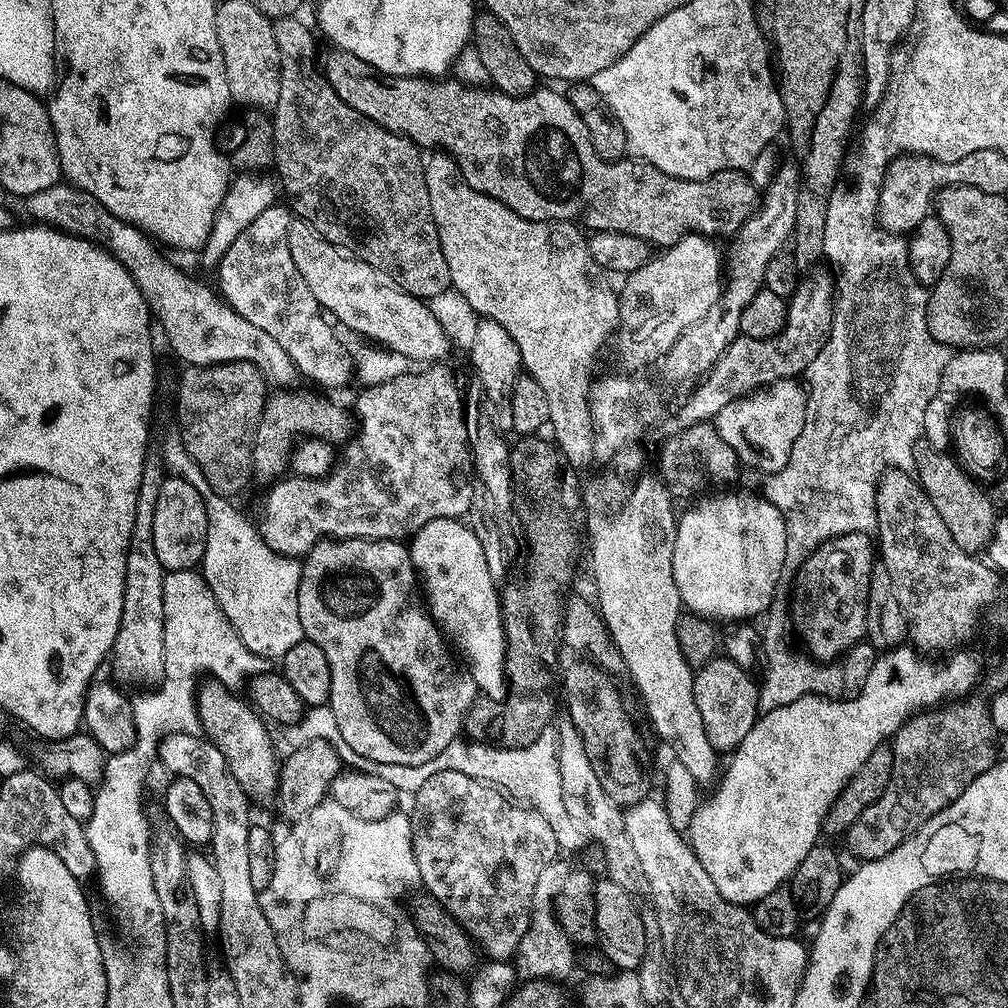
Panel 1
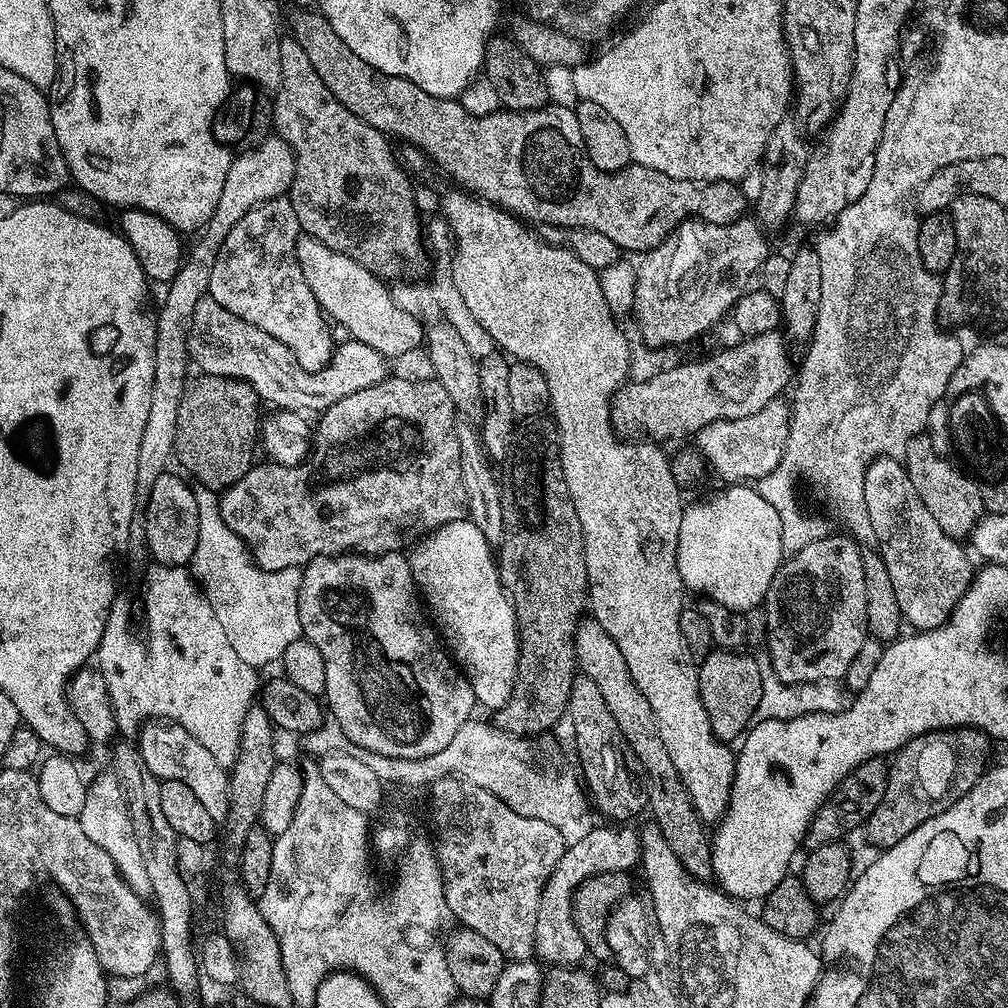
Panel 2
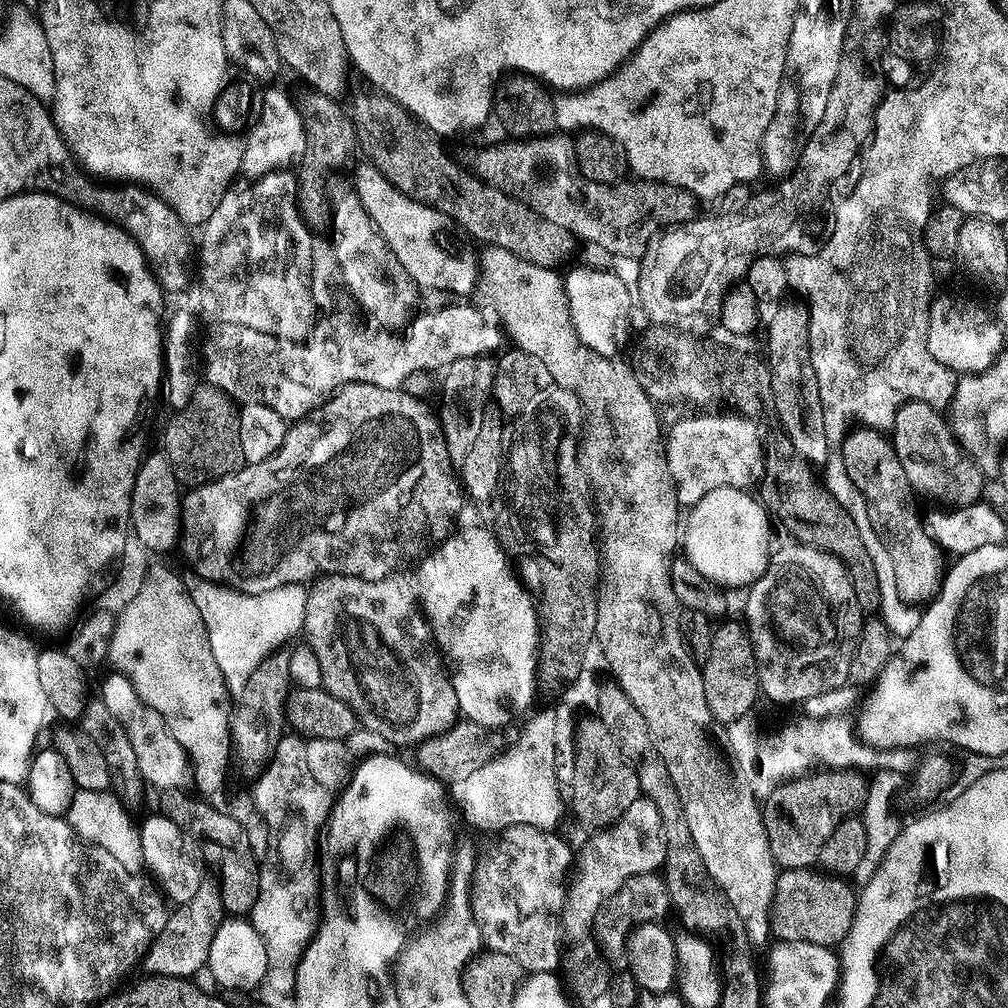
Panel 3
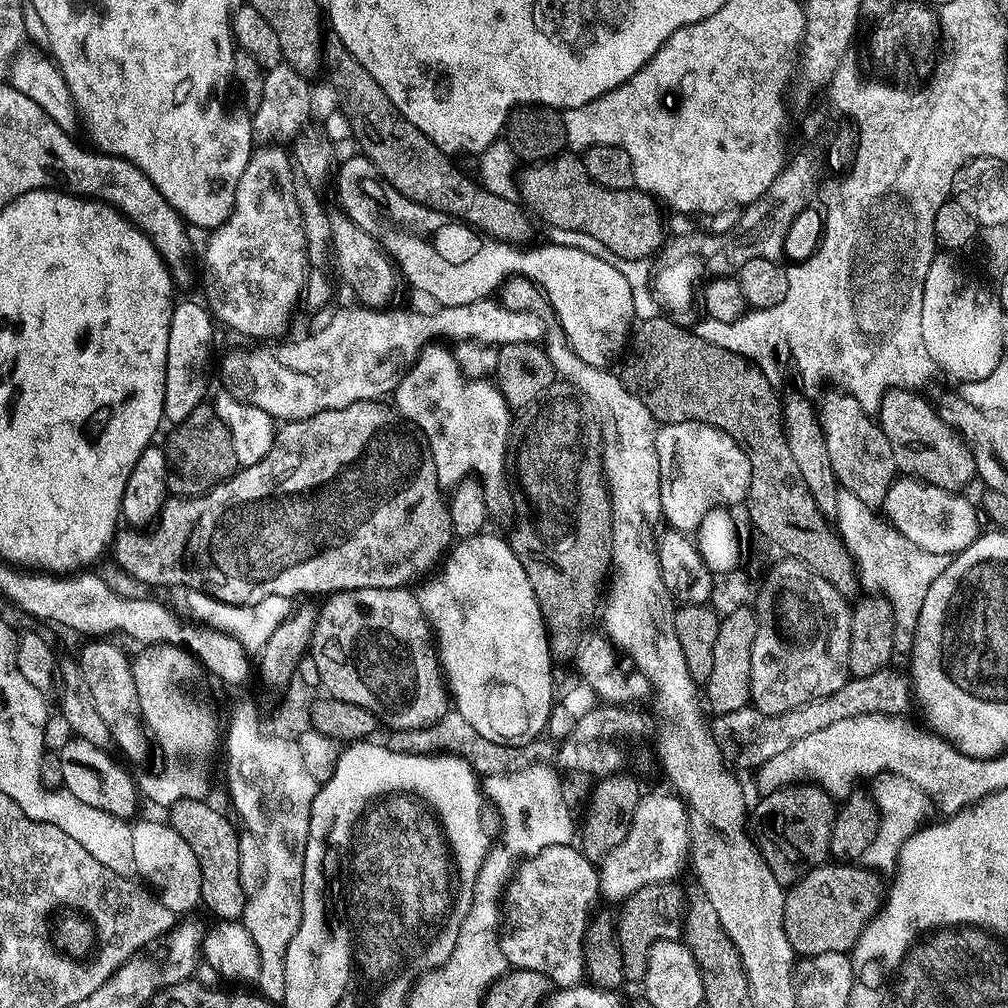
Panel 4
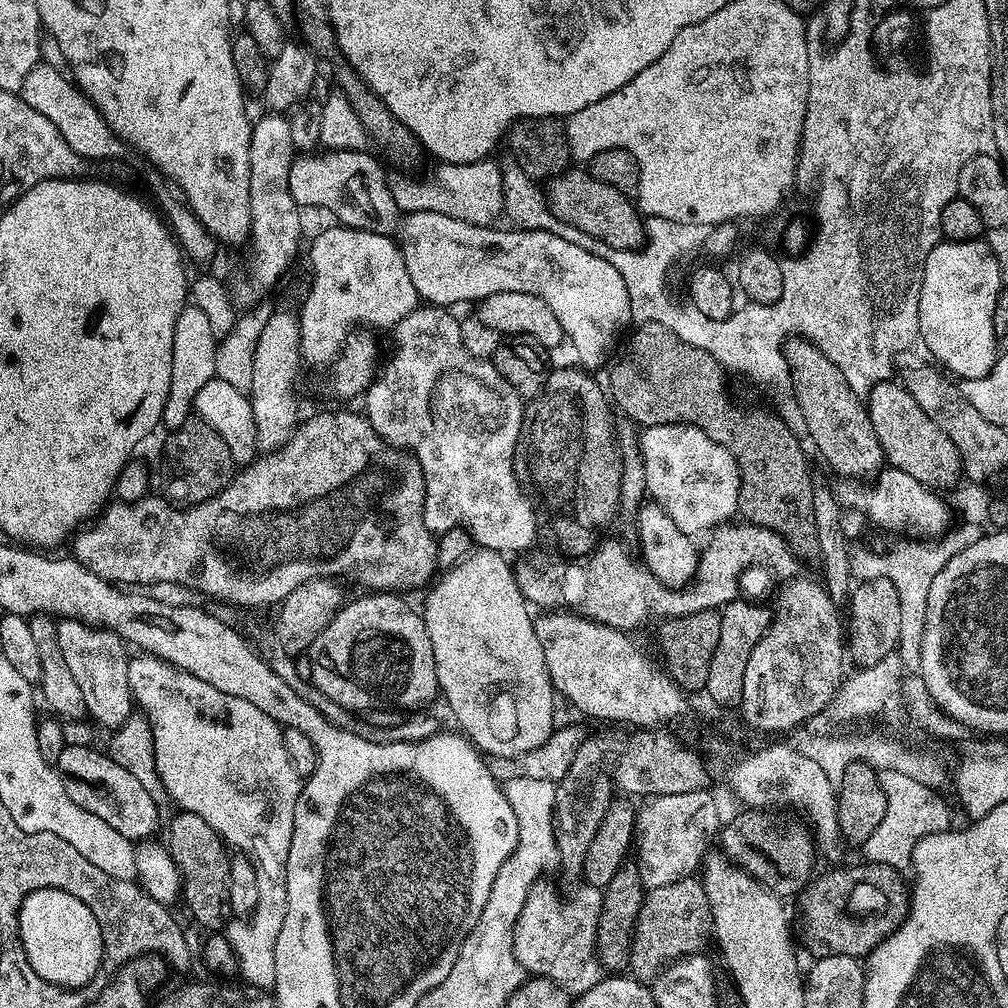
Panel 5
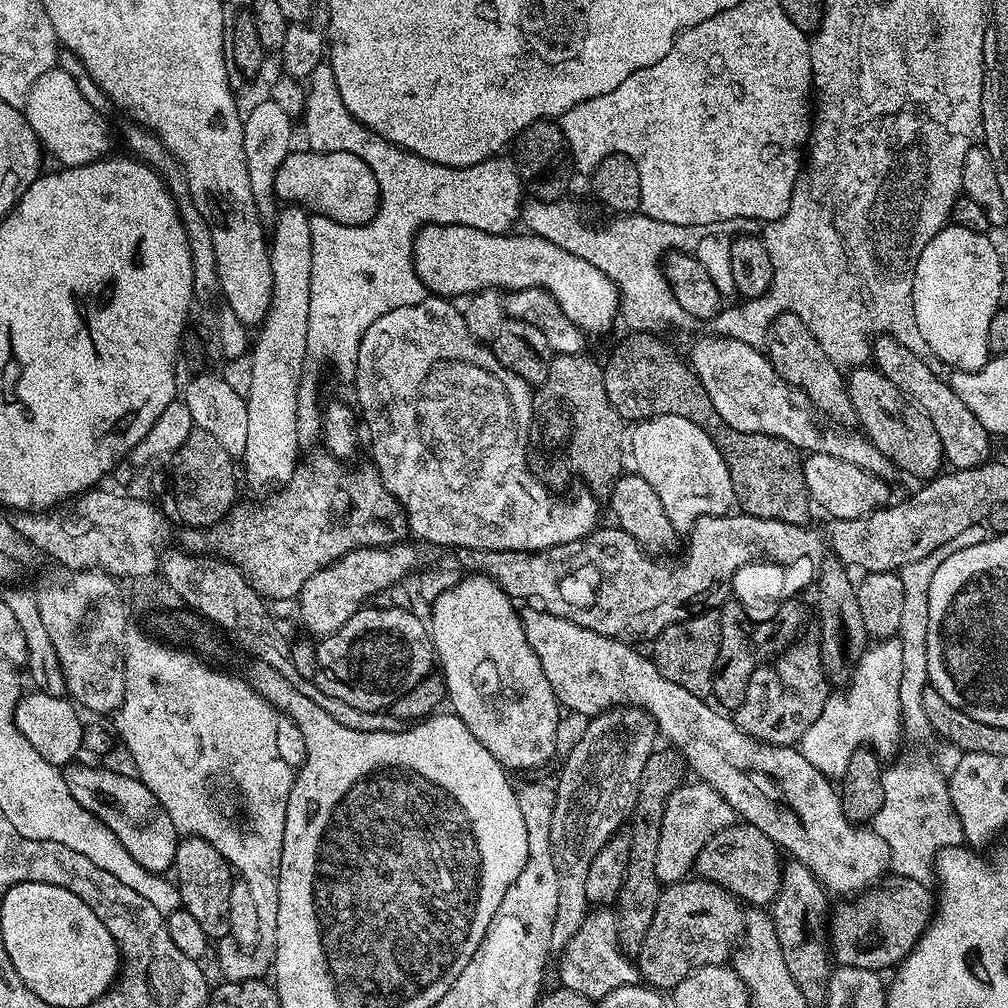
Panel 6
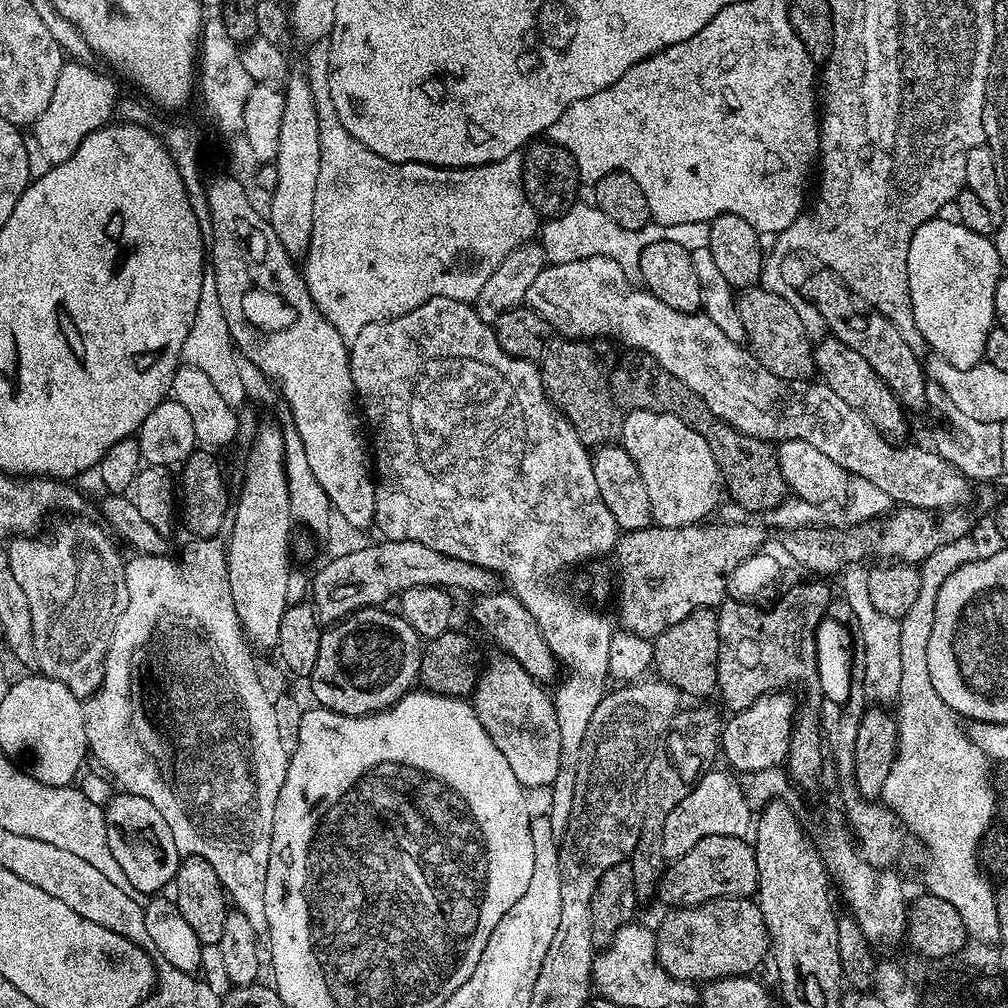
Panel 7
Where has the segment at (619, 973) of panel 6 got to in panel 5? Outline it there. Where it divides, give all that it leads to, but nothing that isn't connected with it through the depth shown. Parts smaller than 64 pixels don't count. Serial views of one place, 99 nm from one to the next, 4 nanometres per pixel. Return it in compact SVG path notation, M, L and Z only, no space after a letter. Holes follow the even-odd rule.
M537 883L522 906L521 916L517 920L512 935L512 949L514 958L524 967L525 973L536 978L543 978L554 982L562 990L566 990L573 997L578 997L586 990L598 986L602 979L602 969L599 960L596 959L596 935L598 934L598 920L602 910L603 891L599 888L580 886L576 897L568 904L565 910L560 905L560 896L552 888Z

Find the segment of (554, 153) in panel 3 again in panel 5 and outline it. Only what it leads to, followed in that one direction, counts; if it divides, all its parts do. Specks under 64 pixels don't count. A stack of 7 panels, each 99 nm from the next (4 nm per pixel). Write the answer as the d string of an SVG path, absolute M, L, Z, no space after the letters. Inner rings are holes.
M569 170L547 181L546 199L548 209L559 220L566 222L566 226L574 226L574 230L582 230L582 234L590 234L590 238L606 242L606 246L614 246L618 250L636 250L646 239L646 220L639 207L612 186L598 182L591 171Z

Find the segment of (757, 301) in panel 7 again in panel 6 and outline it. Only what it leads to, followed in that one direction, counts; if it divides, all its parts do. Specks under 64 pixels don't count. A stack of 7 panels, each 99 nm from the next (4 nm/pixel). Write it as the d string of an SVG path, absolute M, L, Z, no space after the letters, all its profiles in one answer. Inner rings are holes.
M783 312L776 321L768 327L766 355L774 370L791 384L793 389L806 394L813 409L824 416L829 416L831 423L836 426L852 426L857 423L856 411L850 402L848 381L845 373L830 358L826 358L826 350L818 346L814 334L792 312Z

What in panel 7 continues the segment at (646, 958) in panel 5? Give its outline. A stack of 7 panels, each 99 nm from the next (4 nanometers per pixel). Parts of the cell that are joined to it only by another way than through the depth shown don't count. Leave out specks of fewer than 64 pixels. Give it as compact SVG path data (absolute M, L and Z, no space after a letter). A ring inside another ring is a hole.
M726 896L723 900L707 900L705 904L692 904L689 908L672 908L669 916L661 922L656 933L656 957L670 974L689 982L711 982L729 974L752 974L769 955L768 927L762 918L759 903L752 898Z

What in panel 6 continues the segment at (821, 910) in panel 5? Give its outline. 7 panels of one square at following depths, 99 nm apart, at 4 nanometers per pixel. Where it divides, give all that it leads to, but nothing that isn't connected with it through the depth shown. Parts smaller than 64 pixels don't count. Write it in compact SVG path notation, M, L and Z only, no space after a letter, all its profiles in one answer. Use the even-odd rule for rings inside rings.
M896 876L889 888L873 886L855 898L831 909L828 918L828 947L837 965L895 969L922 938L934 915L934 892L922 882Z

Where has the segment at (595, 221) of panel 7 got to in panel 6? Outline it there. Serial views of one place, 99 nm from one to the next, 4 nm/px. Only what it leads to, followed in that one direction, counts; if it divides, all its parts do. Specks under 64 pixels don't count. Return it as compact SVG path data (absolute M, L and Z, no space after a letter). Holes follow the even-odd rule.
M528 198L520 209L520 220L531 235L554 242L554 246L578 258L586 258L590 266L598 266L602 274L611 278L620 292L620 312L630 323L636 324L632 326L646 330L652 326L650 324L673 324L676 328L690 324L686 310L678 306L678 298L674 298L672 287L668 285L662 261L669 252L695 253L705 228L674 226L674 222L658 222L643 214L624 214L605 228L595 228L592 224L583 224L564 206L560 202Z

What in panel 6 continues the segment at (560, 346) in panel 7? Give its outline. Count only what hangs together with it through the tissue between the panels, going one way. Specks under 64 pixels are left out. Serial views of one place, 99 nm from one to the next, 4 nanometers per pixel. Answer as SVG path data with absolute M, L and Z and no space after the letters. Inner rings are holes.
M559 354L553 355L550 362L550 374L546 374L546 382L542 382L534 392L532 397L532 419L534 421L535 435L540 435L540 452L553 464L556 468L561 468L564 472L569 472L572 476L577 476L580 480L585 480L587 491L597 498L611 497L612 487L616 485L616 480L621 476L622 469L620 468L626 464L626 456L620 453L620 443L625 443L626 440L626 421L624 417L618 414L618 410L614 410L614 406L610 402L610 398L606 398L606 386L604 385L604 370L601 361L598 359L591 360L590 357L584 356L585 354L577 354L575 356L561 356Z

